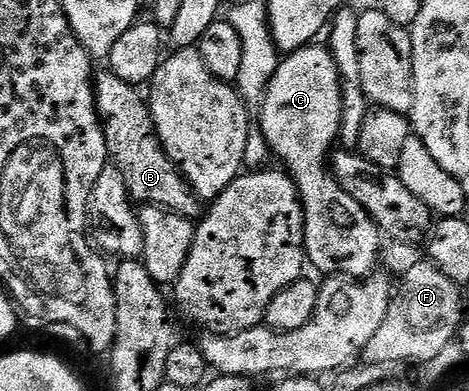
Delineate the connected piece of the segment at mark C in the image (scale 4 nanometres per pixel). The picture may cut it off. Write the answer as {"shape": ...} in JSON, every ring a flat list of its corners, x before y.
{"shape":[[317,45,303,46,293,53,286,53,278,61,275,76,259,103,259,125,272,157,285,162,284,169,297,186,301,207,305,213,305,253,311,266,322,270,322,275,325,276,361,280,374,269,373,257,376,259,382,249,383,235,369,213,358,202,351,200,351,196,347,196,347,192,343,192,333,178,331,151,338,145,340,132,340,74,328,45]]}

